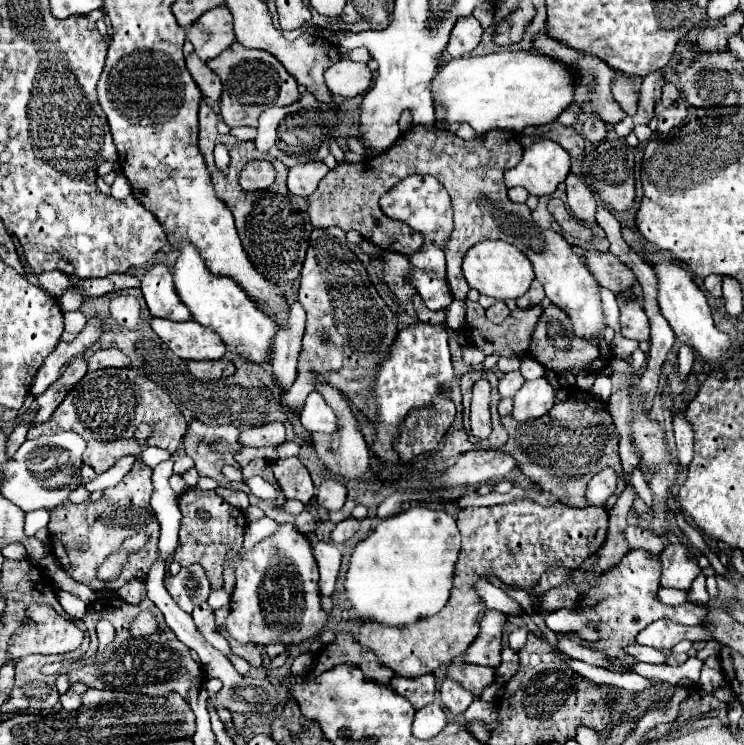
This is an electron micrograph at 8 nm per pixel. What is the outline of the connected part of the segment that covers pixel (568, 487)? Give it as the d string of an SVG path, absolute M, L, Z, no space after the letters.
M560 388L548 414L530 422L516 422L512 416L500 418L510 438L500 448L516 460L522 474L542 490L556 494L562 502L586 508L586 486L604 468L622 470L618 458L618 434L606 404L578 388Z

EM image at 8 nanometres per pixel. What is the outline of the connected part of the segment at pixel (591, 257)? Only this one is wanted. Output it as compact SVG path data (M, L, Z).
M586 252L586 264L588 270L592 272L592 276L596 278L596 282L602 288L612 290L614 294L622 294L626 290L630 290L636 282L634 272L628 270L622 262L618 262L618 258L610 252L602 254L602 252Z

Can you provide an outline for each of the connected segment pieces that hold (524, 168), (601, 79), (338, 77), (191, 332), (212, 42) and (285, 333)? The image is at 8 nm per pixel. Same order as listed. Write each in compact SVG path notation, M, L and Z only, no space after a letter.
M550 140L534 142L524 148L522 160L508 172L504 172L506 188L522 186L534 196L546 196L566 180L570 172L570 156L560 144Z
M548 34L546 36L536 36L534 40L534 46L540 54L546 54L554 60L562 60L564 64L570 64L574 70L576 70L576 80L578 80L578 86L576 86L576 106L582 114L586 116L600 116L608 126L614 126L616 122L620 122L622 118L626 118L626 112L612 100L612 92L610 92L610 82L614 76L620 76L618 70L612 70L606 62L600 62L598 58L594 56L588 56L588 54L580 54L576 52L574 48L568 48L566 44L562 42L556 42L554 38L550 38Z
M342 58L332 68L328 68L326 84L334 96L354 98L358 94L364 94L370 88L372 72L368 64Z
M152 318L150 326L182 360L216 360L226 352L226 344L220 340L220 336L194 320L174 322Z
M226 6L206 10L188 30L186 40L192 42L200 60L210 60L226 50L234 42L232 14Z
M294 302L290 304L290 316L288 316L288 328L282 328L274 336L274 374L282 388L290 388L296 378L296 360L302 348L302 336L306 326L306 312L304 308Z

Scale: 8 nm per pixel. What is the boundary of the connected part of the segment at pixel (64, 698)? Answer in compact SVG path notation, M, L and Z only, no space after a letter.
M76 682L76 684L72 684L72 686L68 688L68 692L60 696L60 702L62 702L64 710L72 712L72 710L80 708L80 694L82 694L82 692L86 692L86 686L84 686L82 682Z

